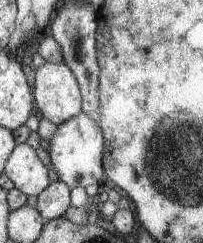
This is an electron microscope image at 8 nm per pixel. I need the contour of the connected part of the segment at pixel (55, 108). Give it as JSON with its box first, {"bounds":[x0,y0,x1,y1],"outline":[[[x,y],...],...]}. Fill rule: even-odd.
{"bounds":[34,62,82,126],"outline":[[[65,62],[36,68],[34,97],[39,116],[57,126],[82,112],[82,87]]]}

